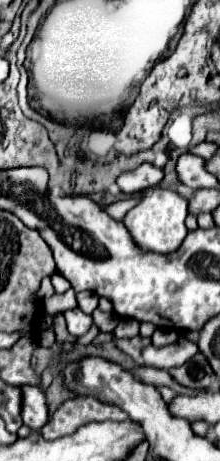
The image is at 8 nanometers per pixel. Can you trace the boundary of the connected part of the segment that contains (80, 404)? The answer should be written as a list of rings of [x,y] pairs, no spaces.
[[[75,396],[57,408],[57,412],[49,418],[41,434],[47,440],[55,440],[61,436],[69,436],[87,422],[103,422],[103,420],[127,420],[127,414],[113,404],[99,402],[97,398]]]

